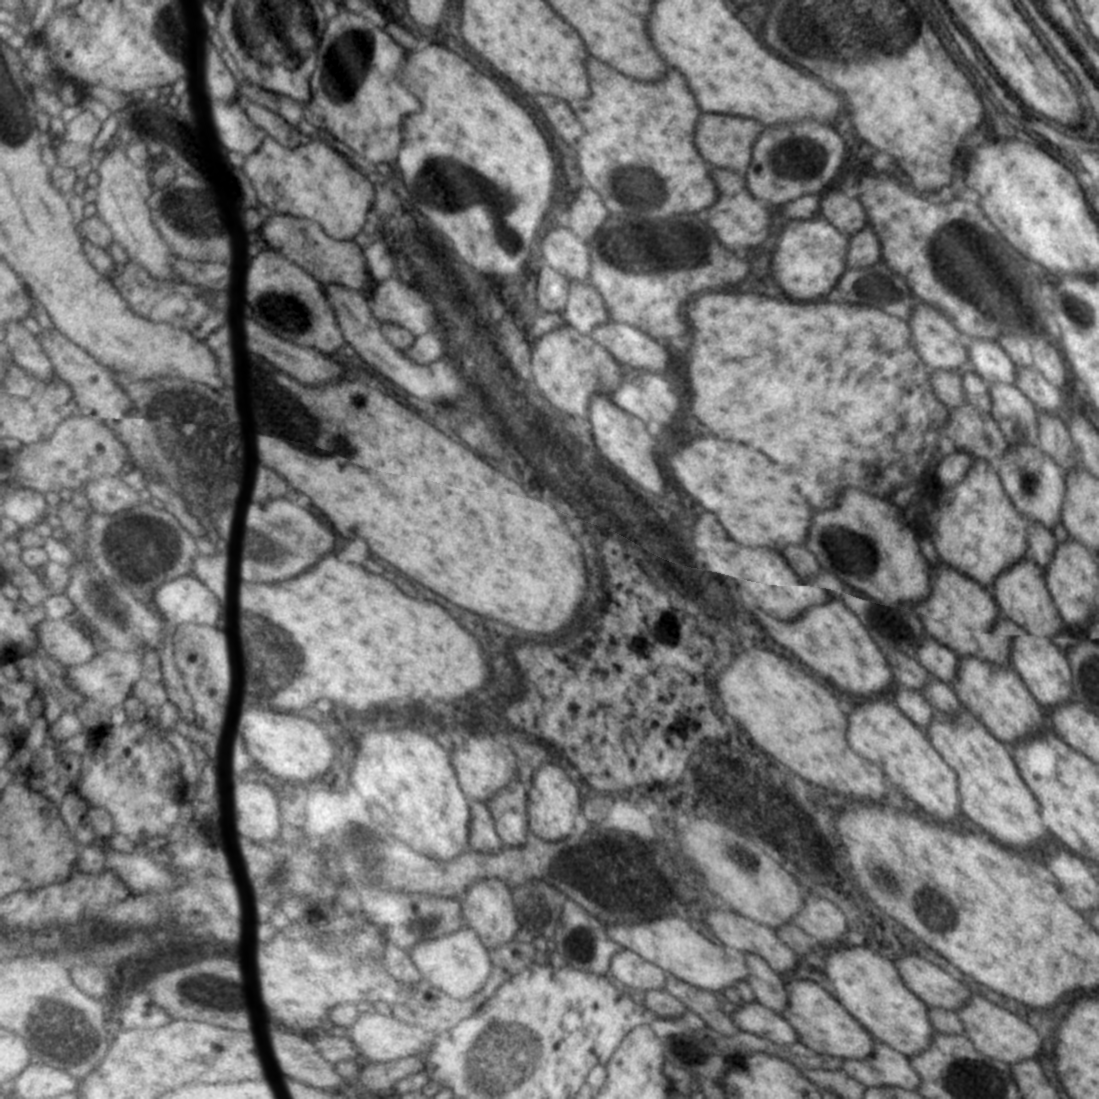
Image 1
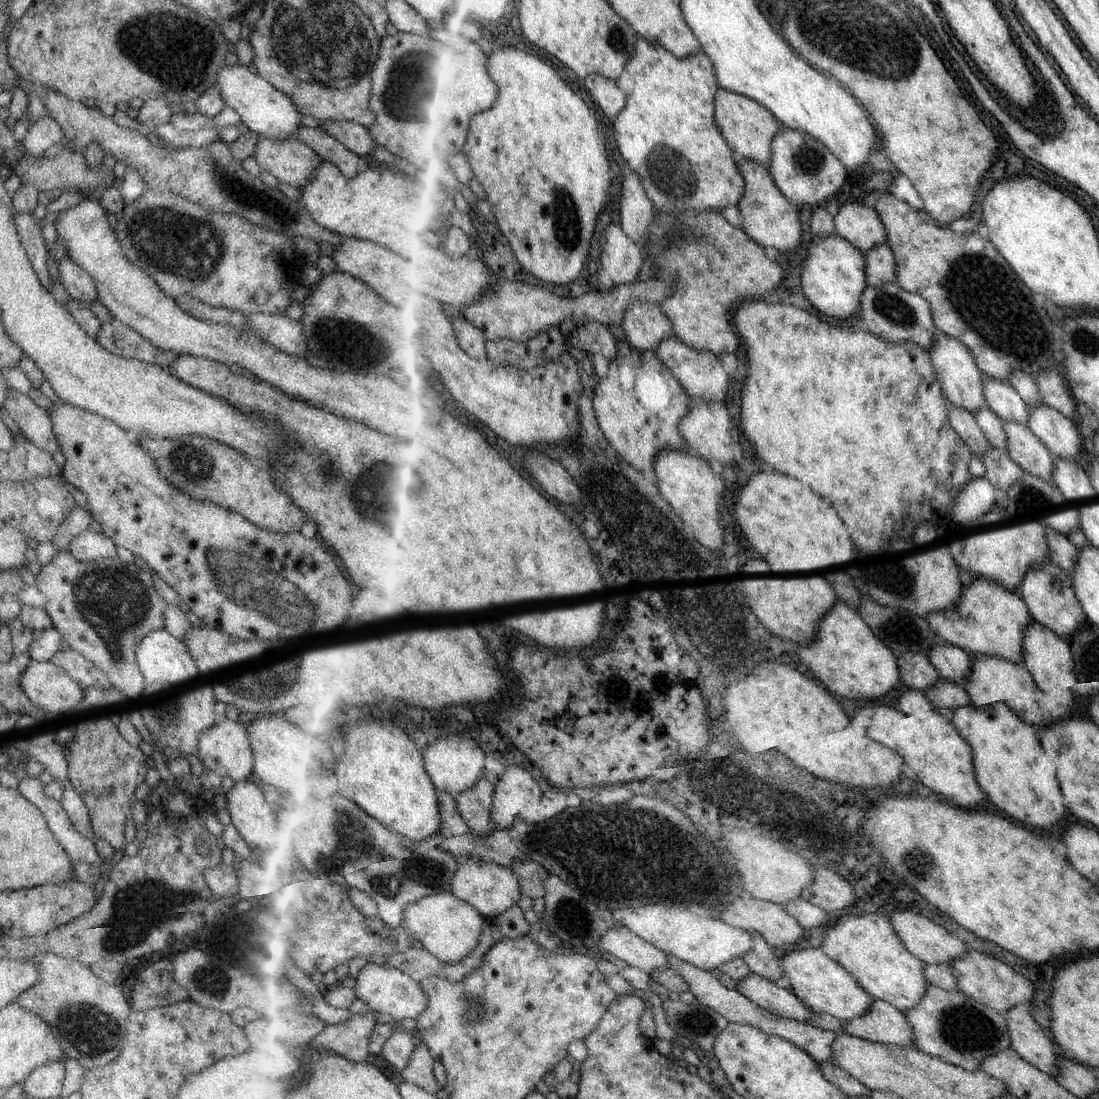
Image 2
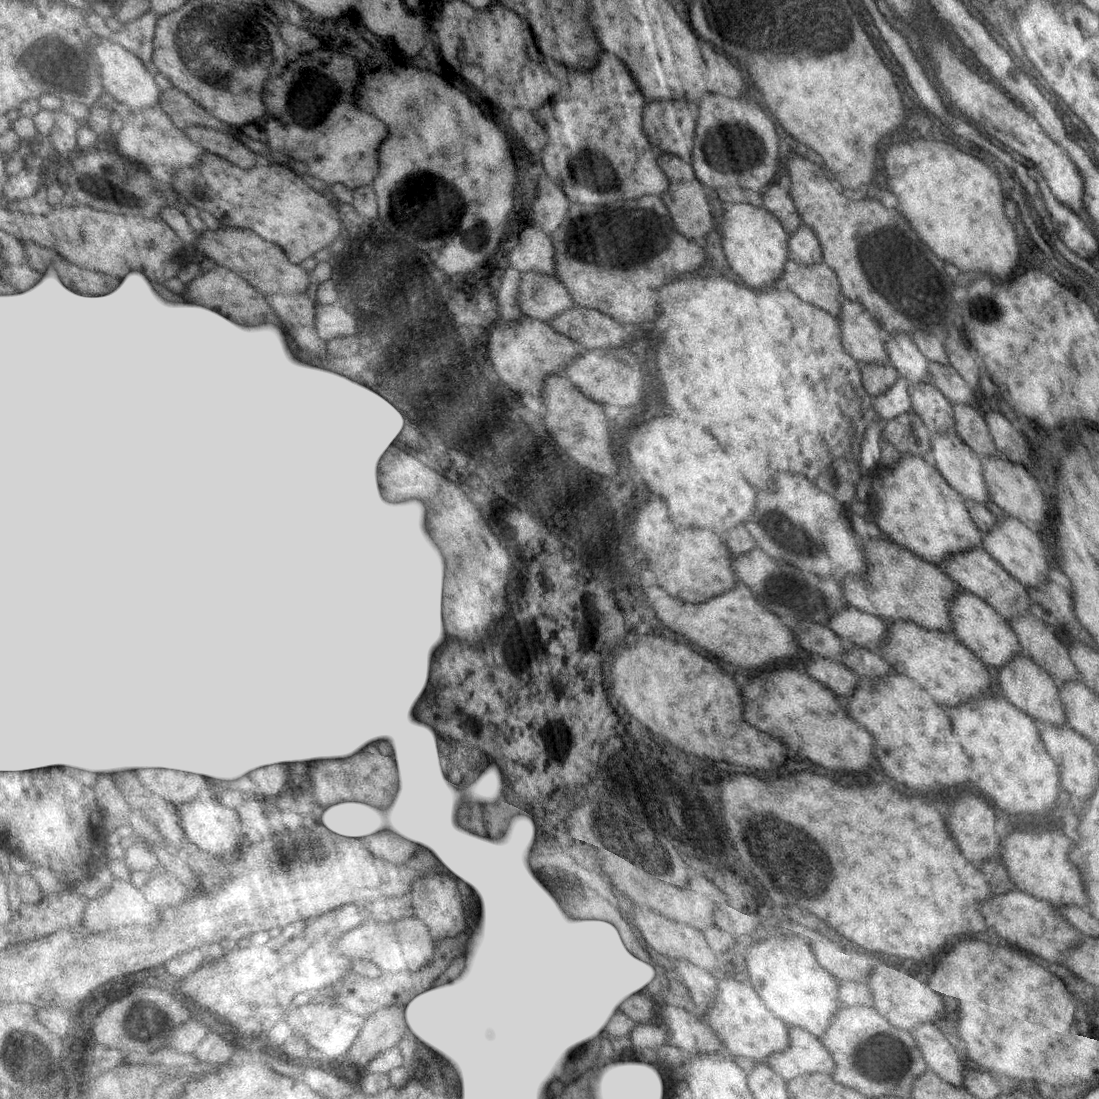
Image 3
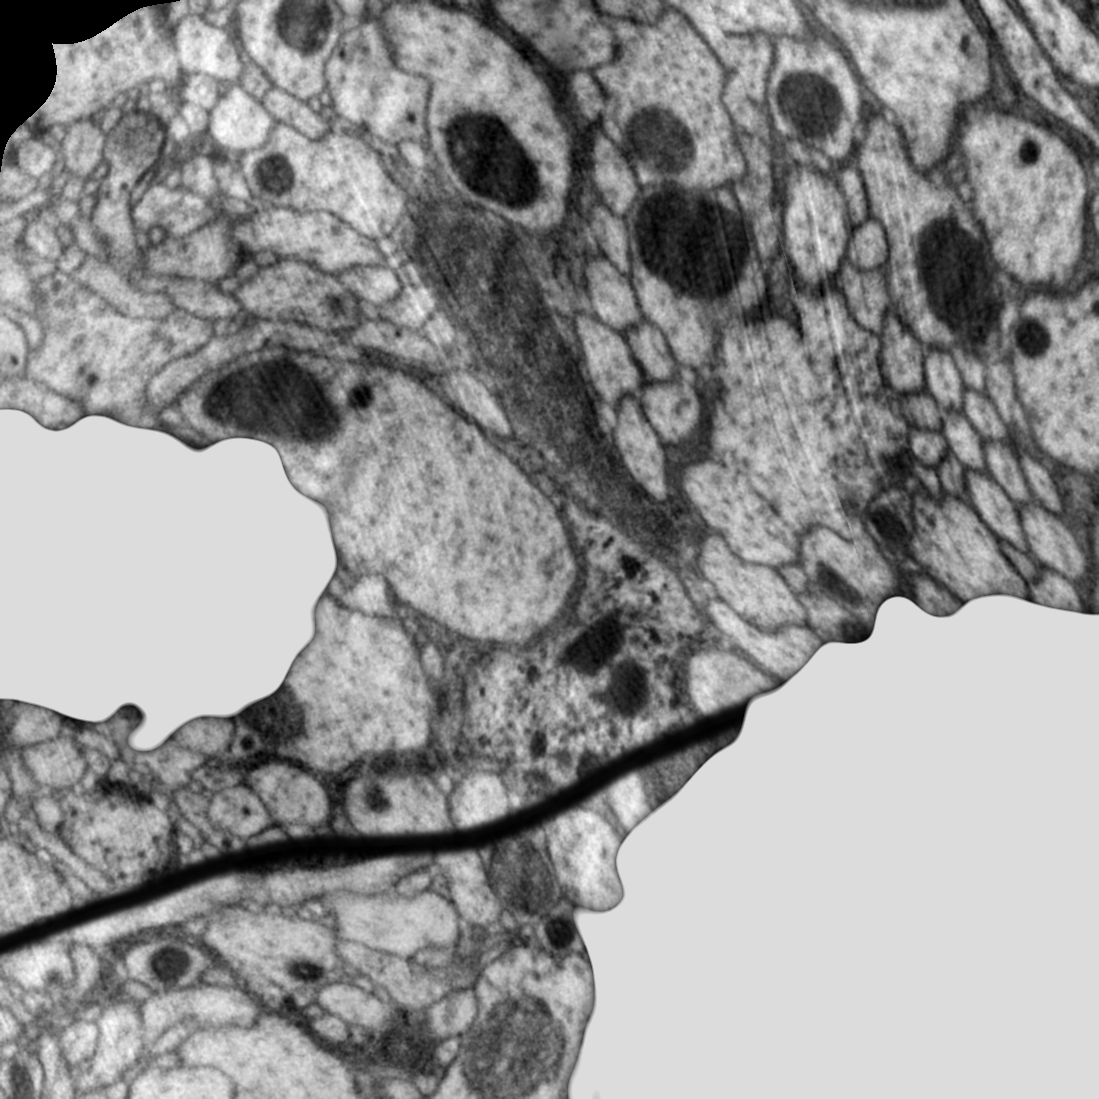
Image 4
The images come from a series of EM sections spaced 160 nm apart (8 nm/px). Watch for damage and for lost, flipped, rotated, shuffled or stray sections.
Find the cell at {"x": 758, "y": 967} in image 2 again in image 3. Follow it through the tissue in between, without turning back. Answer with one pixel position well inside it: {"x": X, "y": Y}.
{"x": 702, "y": 987}

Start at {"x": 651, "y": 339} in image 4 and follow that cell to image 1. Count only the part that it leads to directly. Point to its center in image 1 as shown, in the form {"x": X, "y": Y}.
{"x": 630, "y": 348}

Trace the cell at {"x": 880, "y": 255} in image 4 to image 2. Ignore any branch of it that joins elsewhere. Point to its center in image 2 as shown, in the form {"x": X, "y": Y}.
{"x": 881, "y": 261}

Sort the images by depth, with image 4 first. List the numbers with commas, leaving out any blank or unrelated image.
4, 3, 1, 2

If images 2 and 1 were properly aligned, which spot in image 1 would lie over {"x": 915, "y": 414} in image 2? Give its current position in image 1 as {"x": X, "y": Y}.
{"x": 911, "y": 398}

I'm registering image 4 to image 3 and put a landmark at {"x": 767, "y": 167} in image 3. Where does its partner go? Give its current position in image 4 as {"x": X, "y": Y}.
{"x": 856, "y": 145}

